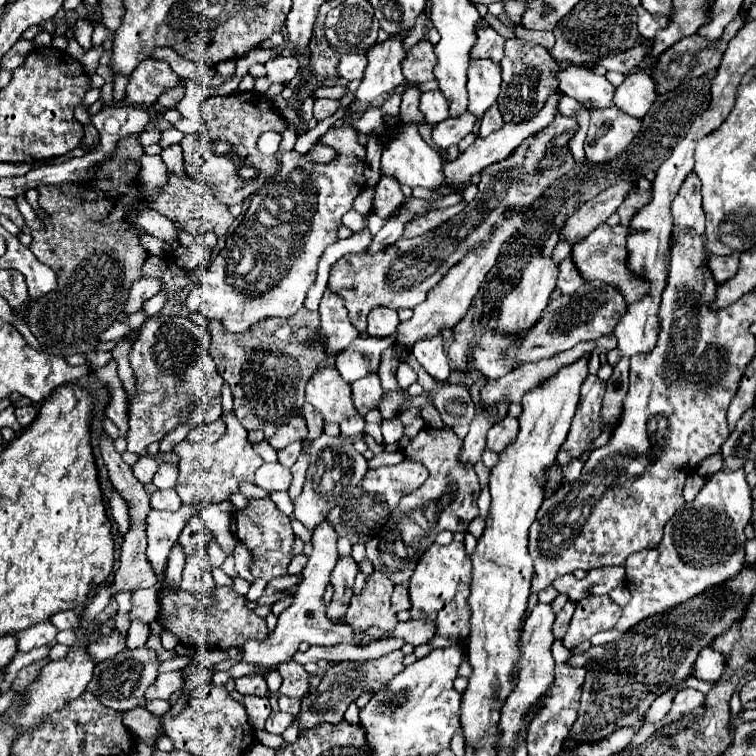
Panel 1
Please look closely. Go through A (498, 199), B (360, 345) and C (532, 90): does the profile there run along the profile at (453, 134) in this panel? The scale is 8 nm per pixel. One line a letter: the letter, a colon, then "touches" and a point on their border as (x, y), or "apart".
A: apart
B: apart
C: apart

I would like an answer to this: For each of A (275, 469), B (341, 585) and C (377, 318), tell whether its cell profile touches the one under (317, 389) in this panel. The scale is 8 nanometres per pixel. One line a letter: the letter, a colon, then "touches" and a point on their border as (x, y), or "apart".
A: apart
B: apart
C: apart

